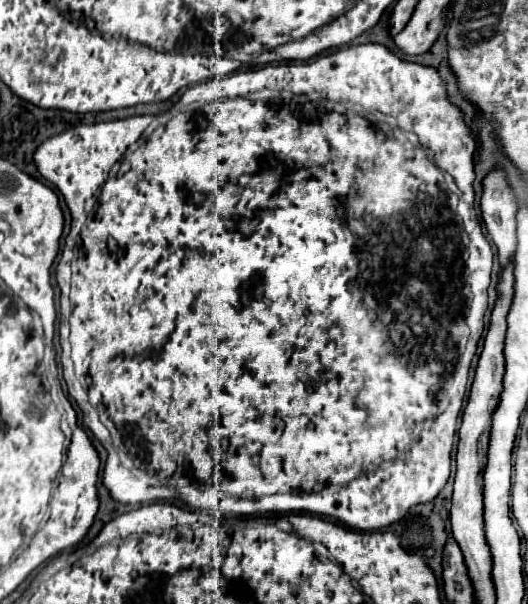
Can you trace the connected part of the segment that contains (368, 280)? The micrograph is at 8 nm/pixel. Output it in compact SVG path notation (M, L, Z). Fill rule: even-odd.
M380 44L350 46L350 48L342 48L338 52L320 56L318 60L312 60L312 62L306 62L306 64L267 65L262 70L238 72L234 76L226 78L226 80L220 80L220 82L214 82L212 80L212 82L204 82L204 84L191 86L175 104L174 108L176 109L172 109L172 112L180 112L180 114L176 114L166 124L158 126L148 136L148 140L144 140L130 156L126 156L120 162L118 168L112 168L112 166L122 158L122 154L126 152L128 146L132 146L134 142L138 142L138 138L144 134L144 130L152 122L152 116L132 116L124 119L116 119L114 122L102 122L102 124L75 125L62 132L62 134L58 134L58 136L48 138L36 150L36 154L34 154L34 162L36 162L38 172L64 194L66 204L68 204L68 208L72 212L72 230L70 230L70 234L66 238L66 248L64 248L62 260L60 260L60 264L56 268L56 282L58 282L60 292L62 292L60 294L62 370L64 370L64 380L66 380L69 395L84 410L84 424L92 430L92 434L96 436L96 440L107 450L108 457L106 470L104 470L104 486L110 490L112 498L118 500L118 502L122 502L122 504L142 504L142 502L152 502L152 500L176 500L176 498L180 498L180 500L184 500L186 504L192 506L192 500L194 500L192 494L194 494L194 490L198 490L198 494L200 494L200 502L198 504L200 506L192 506L192 508L218 508L218 510L222 510L222 514L230 514L230 512L232 514L256 514L256 512L278 512L278 510L280 512L310 512L310 514L318 514L318 516L332 516L332 518L348 524L350 528L364 530L364 532L372 532L372 530L390 526L392 522L400 520L412 506L434 500L436 494L442 490L442 486L446 484L446 480L450 476L451 452L457 432L456 420L458 420L458 414L462 410L462 398L464 398L464 394L458 394L458 392L464 392L466 378L468 378L473 359L472 356L476 352L477 344L483 332L484 312L488 308L488 294L486 294L486 290L490 286L490 272L492 272L492 258L494 258L494 254L492 254L492 246L488 244L486 236L483 235L482 227L477 219L477 213L474 210L475 192L472 190L474 164L472 164L472 156L474 156L474 150L476 150L476 142L470 136L470 128L462 120L462 112L454 104L450 104L448 94L446 94L446 90L442 86L442 78L440 78L440 74L434 68L400 60L396 54L392 54L388 48L384 48ZM263 89L269 89L275 92L286 90L294 92L294 94L274 94L274 92L260 94L258 91ZM414 144L424 144L426 148L430 148L433 153L434 162L428 160L426 148L414 148ZM94 194L96 194L96 200L92 202L92 210L88 210L88 220L86 220L86 208L84 206L86 206L86 200L92 198ZM360 228L368 228L368 236L360 236L360 233L358 233L360 232ZM364 244L372 244L372 252L376 252L376 262L378 264L384 264L384 260L388 264L384 264L384 266L364 266L364 260L360 260L360 248L364 248ZM98 414L100 414L100 420L112 430L114 442L110 438L108 428L98 420Z

